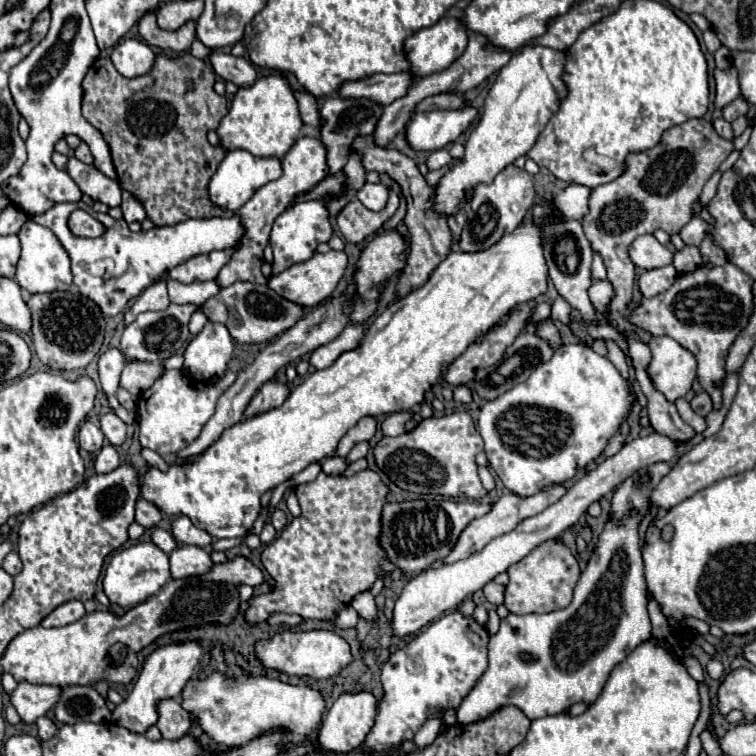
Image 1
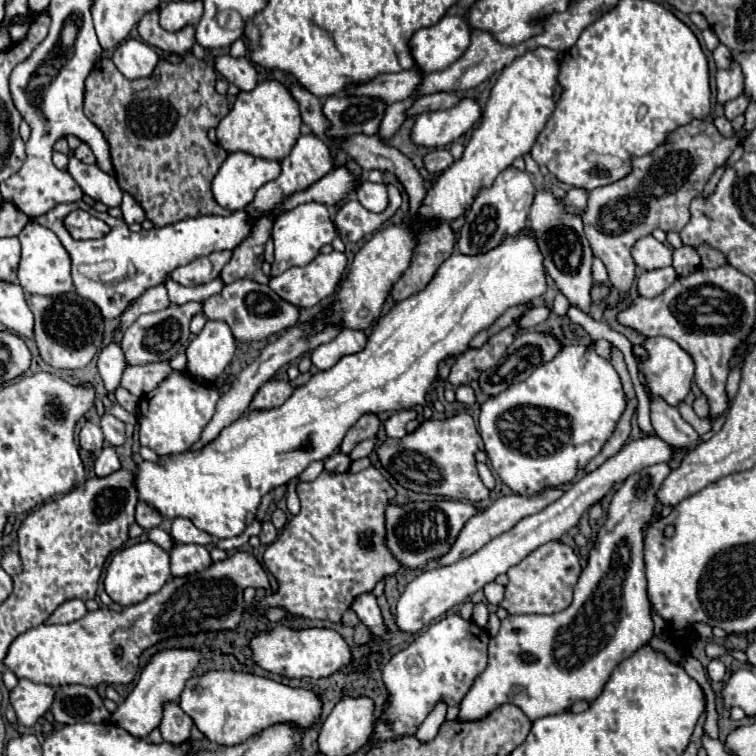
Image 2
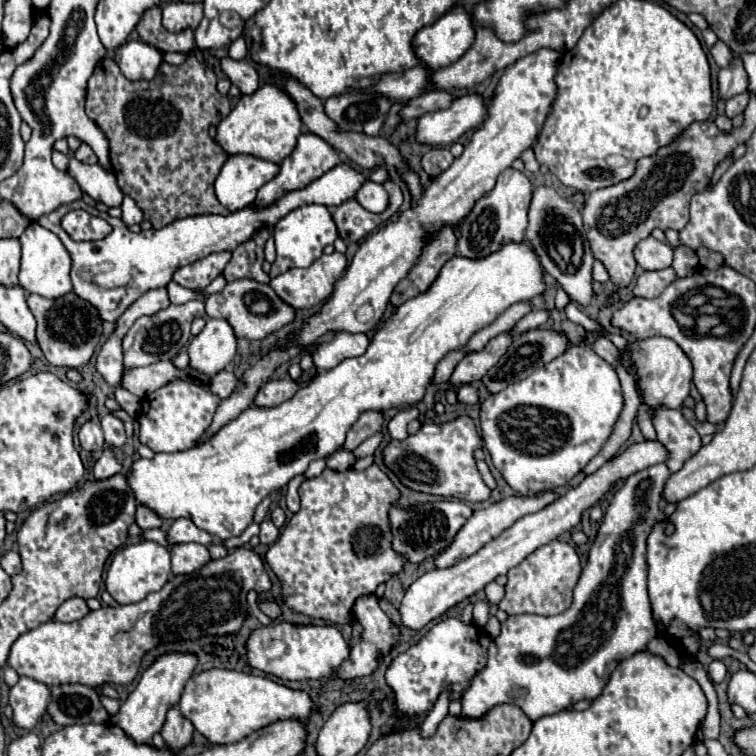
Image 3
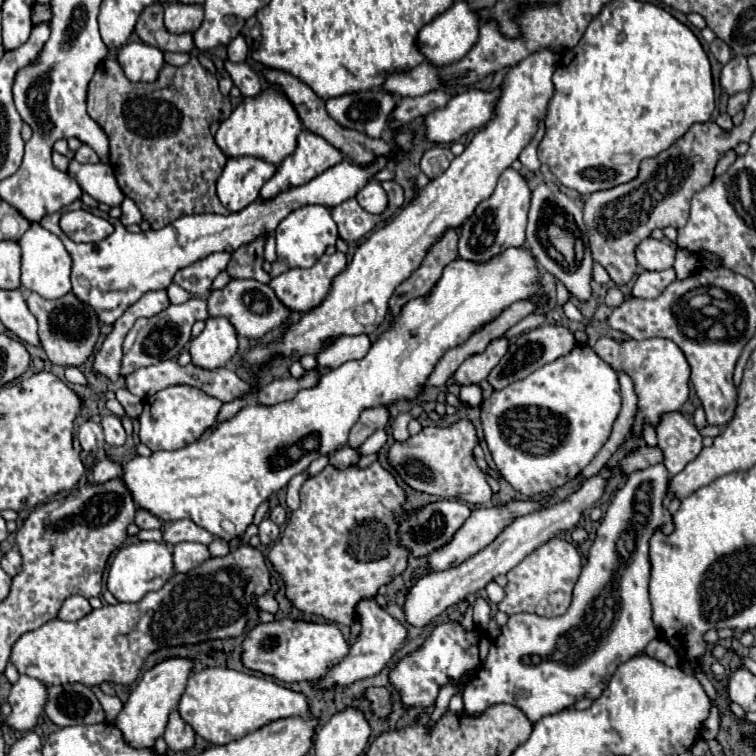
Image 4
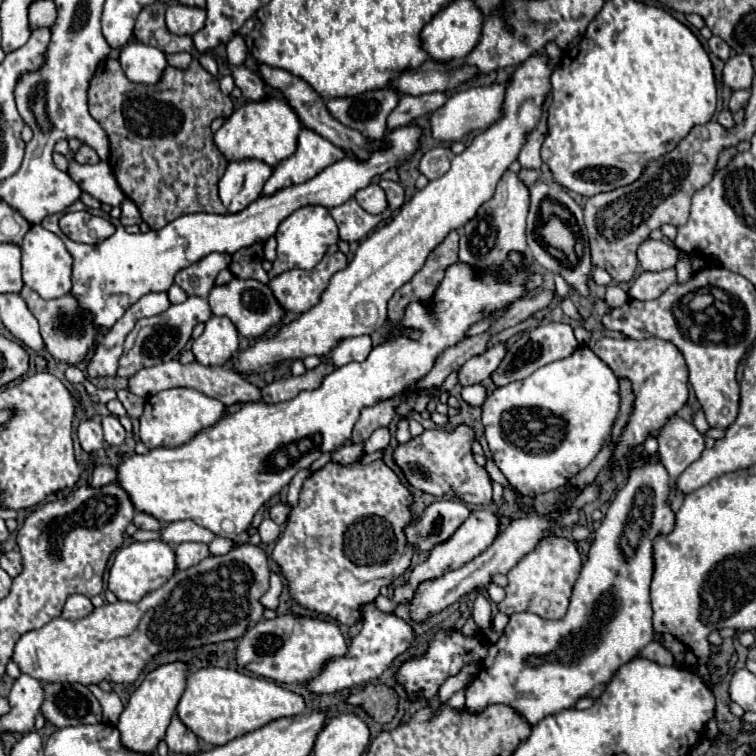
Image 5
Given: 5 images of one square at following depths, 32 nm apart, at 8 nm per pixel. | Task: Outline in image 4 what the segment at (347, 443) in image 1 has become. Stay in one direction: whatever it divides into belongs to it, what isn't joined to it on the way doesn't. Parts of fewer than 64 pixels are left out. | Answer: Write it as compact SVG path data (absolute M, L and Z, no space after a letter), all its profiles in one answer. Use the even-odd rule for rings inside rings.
M376 406L376 408L366 408L360 414L360 420L352 426L348 444L352 448L358 448L374 430L386 428L390 422L390 408L388 406Z

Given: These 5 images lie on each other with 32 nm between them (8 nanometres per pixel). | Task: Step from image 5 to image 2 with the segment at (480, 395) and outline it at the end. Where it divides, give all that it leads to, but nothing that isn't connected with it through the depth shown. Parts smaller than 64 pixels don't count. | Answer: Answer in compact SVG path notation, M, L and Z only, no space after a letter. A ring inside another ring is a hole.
M458 386L456 388L456 402L460 402L460 404L474 404L476 402L476 394L474 394L472 386Z

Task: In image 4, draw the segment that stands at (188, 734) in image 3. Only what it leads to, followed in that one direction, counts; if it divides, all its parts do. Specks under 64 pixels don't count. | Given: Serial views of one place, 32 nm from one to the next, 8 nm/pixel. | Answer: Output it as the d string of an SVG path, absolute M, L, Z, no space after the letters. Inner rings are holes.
M174 710L170 714L170 720L168 720L168 726L164 732L164 740L166 740L168 748L174 752L184 752L184 750L194 748L194 740L196 740L194 730L180 718L178 710Z

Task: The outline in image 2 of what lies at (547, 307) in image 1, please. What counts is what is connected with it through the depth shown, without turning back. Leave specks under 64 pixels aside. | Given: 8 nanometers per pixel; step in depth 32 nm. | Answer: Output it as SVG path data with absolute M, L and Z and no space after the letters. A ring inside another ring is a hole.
M546 306L532 307L529 311L520 319L519 328L525 330L530 327L537 326L545 322L550 315L550 309Z

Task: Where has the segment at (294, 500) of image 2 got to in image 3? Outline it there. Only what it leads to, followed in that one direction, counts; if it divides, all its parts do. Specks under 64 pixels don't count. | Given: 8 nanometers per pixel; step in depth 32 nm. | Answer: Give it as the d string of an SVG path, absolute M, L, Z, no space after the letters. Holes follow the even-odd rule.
M294 476L294 478L288 482L288 488L286 488L286 504L288 504L288 510L290 510L290 512L296 512L296 510L300 508L298 488L300 488L300 484L302 484L304 480L306 480L304 476Z

